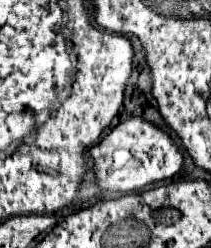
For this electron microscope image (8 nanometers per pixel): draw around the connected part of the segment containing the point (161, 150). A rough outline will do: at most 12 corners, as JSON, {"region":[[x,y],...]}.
{"region":[[142,117],[90,147],[98,187],[138,191],[182,167],[174,141]]}

